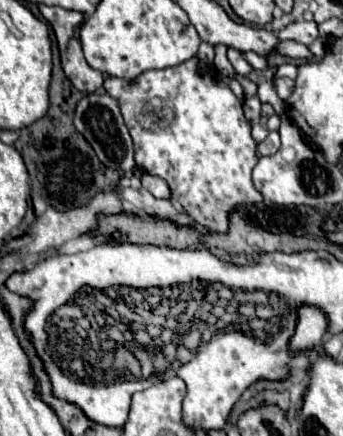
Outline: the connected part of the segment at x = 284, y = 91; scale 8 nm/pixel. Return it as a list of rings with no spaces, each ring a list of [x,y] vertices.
[[[280,77],[280,79],[276,81],[276,93],[278,93],[278,97],[280,97],[282,101],[292,93],[292,89],[294,89],[294,81],[292,81],[292,79]]]

